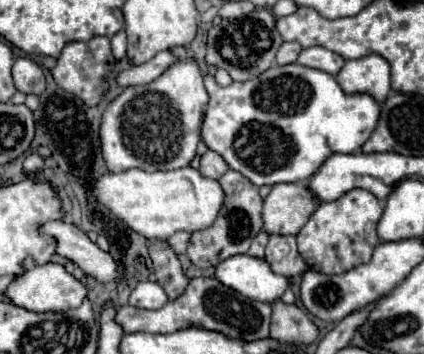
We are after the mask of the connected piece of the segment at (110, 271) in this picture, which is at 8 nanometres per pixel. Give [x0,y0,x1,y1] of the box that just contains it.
[40,220,118,282]

